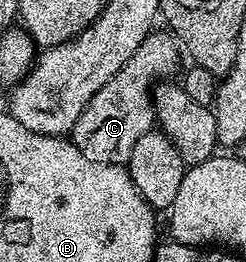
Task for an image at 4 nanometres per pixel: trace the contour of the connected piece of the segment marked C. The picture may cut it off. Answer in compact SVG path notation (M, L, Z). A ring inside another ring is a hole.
M164 32L148 33L126 65L95 92L79 115L71 132L71 140L92 161L125 165L131 151L135 151L135 143L139 143L143 135L154 132L153 90L158 83L172 78L169 76L176 71L181 57L183 61L183 49L177 38L172 32Z

